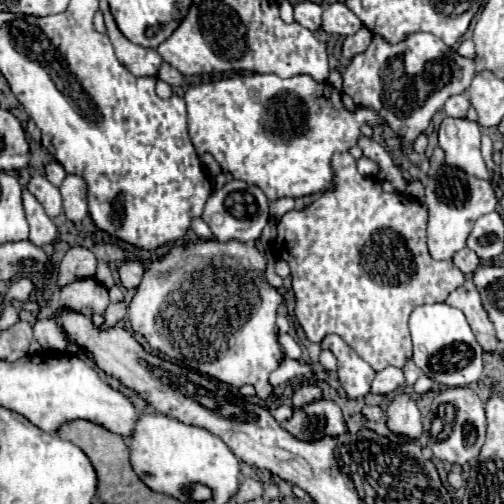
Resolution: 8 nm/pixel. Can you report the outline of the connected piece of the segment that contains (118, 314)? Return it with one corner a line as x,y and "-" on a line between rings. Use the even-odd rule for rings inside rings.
120,302
120,304
110,304
110,308
106,310
106,314
104,314
104,324
100,326
102,330
106,330
106,328
112,328
112,326
116,326
122,318
124,318
124,314
126,314
126,306

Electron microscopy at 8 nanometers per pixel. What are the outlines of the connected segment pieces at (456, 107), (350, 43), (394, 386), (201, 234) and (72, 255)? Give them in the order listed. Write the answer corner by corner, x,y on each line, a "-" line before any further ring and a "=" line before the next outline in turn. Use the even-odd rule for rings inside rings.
466,94
450,96
444,104
444,112
446,112
446,116
466,116
468,106
470,106
470,102
468,102
=
362,28
358,34
348,36
344,40
344,44
342,44
342,56
348,58
348,60
352,60
354,56
362,54
368,48
368,44
370,44
370,32
366,28
=
386,368
386,370
376,374
370,392
372,394
390,394
402,386
406,386
404,372
400,368
=
196,218
196,220
192,220
192,230
198,234
198,238
202,238
202,240
214,240
214,234
212,234
212,230
200,220
200,218
=
82,246
70,248
60,262
60,270
58,270
58,276
56,276
56,286
62,288
62,286
72,284
76,280
94,278
96,264
98,264
98,260
88,248
82,248

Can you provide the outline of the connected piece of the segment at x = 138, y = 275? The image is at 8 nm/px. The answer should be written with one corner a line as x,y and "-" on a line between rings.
124,262
120,266
120,280
122,280
122,286
132,290
136,288
140,282
142,282
142,276
144,276
146,268
142,262

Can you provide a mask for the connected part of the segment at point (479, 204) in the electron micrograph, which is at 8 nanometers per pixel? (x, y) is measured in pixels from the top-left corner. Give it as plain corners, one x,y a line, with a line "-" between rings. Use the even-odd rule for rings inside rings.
444,164
434,176
426,182
426,206
430,210
428,220
428,248
432,258
450,260
458,250
466,246
466,238
472,230
472,224
496,208
498,200
488,180
480,180
460,168

